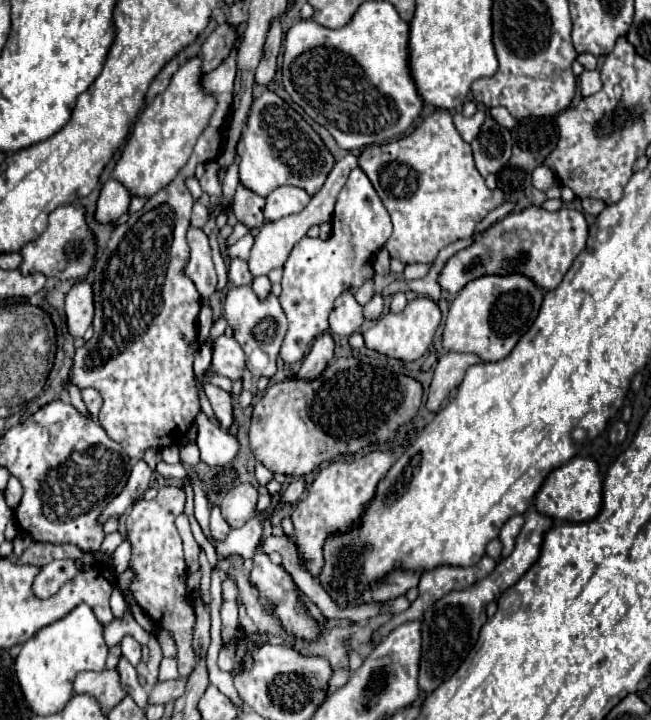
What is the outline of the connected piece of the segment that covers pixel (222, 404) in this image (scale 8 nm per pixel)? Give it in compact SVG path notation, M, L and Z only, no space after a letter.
M208 383L206 387L206 395L212 403L212 409L214 409L214 417L216 421L220 423L220 427L228 429L230 423L232 423L232 403L230 403L230 395L226 391L222 391L220 387Z

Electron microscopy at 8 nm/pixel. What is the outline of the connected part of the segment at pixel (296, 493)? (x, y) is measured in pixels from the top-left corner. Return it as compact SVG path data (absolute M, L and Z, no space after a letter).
M292 481L284 491L282 491L282 497L280 497L280 501L274 505L274 507L280 507L282 503L296 503L298 499L300 499L300 495L304 493L304 489L306 489L306 481Z

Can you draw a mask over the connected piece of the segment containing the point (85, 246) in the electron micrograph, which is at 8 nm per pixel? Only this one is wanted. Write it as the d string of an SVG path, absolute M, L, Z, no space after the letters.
M62 205L50 213L46 231L34 243L26 245L20 251L22 255L20 273L22 275L42 273L46 277L56 277L56 279L78 279L90 273L94 265L94 253L96 253L96 243L94 235L86 225L84 209L80 205Z

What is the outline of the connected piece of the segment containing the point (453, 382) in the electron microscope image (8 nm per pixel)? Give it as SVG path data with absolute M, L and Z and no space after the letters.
M444 353L434 369L434 377L428 389L428 399L426 399L426 409L430 413L436 413L444 399L448 397L448 393L452 389L456 389L462 379L464 379L464 371L470 365L480 363L482 359L476 355L466 355L466 353Z

